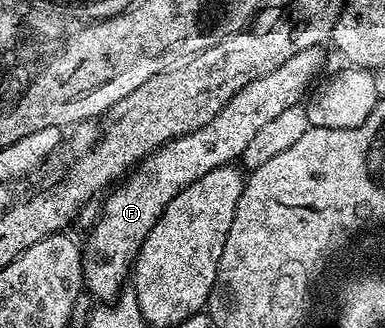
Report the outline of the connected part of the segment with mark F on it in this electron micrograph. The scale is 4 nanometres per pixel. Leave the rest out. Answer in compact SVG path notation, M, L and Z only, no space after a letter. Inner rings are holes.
M320 47L302 49L302 53L290 57L286 65L278 65L274 73L266 73L266 77L250 81L250 85L234 93L210 125L202 125L202 129L194 133L163 143L157 151L136 164L120 185L124 187L117 186L107 196L109 199L105 201L88 240L83 240L82 269L87 294L100 299L96 301L104 305L120 298L125 290L124 278L127 275L129 278L136 254L140 252L150 229L154 229L158 217L162 217L164 207L178 197L183 187L194 185L198 177L206 177L210 169L218 169L227 163L235 164L262 125L267 125L284 110L297 106L309 94L310 88L317 82L316 74L324 67L322 52Z

